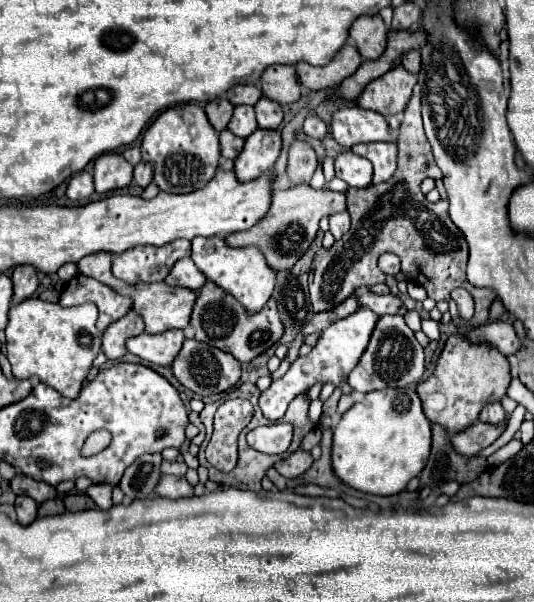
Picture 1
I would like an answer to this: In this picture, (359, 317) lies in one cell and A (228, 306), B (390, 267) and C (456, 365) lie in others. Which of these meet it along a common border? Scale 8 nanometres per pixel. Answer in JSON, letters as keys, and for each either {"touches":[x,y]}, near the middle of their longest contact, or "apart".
{"A":"apart","B":"apart","C":"apart"}

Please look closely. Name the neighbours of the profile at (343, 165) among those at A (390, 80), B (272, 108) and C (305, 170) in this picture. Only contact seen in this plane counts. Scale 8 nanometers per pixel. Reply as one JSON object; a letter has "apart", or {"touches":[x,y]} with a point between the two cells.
{"A":"apart","B":"apart","C":"apart"}

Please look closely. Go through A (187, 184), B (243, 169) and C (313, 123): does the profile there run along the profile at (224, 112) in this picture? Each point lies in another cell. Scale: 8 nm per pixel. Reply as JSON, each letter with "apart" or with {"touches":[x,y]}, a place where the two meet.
{"A":{"touches":[208,120]},"B":"apart","C":"apart"}

